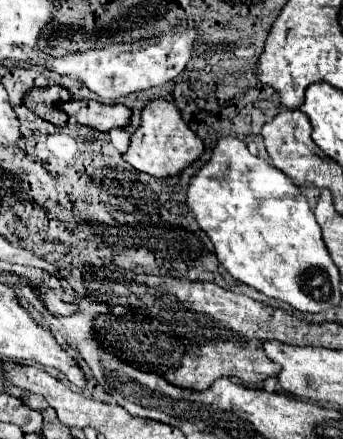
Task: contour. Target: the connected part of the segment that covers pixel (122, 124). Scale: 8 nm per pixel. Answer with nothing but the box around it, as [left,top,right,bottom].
[62,100,132,132]

